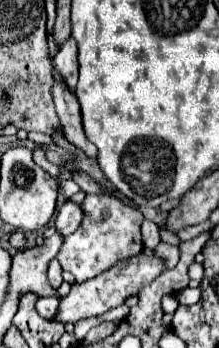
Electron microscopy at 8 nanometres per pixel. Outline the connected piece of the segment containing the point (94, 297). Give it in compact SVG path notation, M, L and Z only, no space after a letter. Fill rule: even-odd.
M144 249L140 255L114 265L112 269L108 269L106 273L94 279L88 279L84 283L74 283L70 293L60 299L58 315L54 315L52 321L66 325L66 323L78 323L80 319L88 319L94 315L102 315L108 309L122 305L130 295L136 295L146 283L154 281L162 273L162 269L164 269L164 263L158 257L154 257L154 251Z

